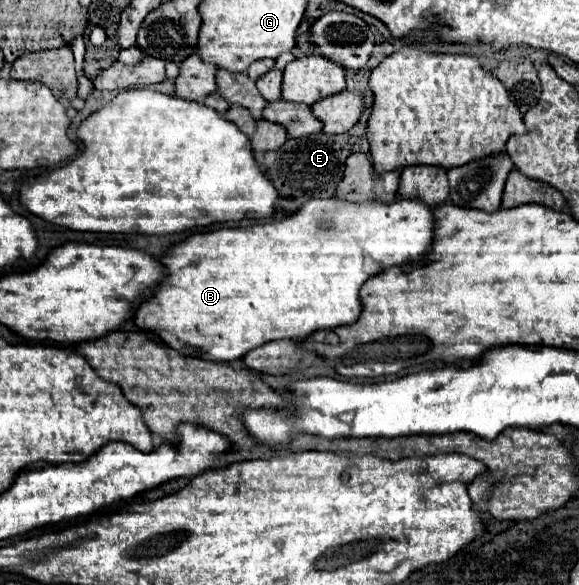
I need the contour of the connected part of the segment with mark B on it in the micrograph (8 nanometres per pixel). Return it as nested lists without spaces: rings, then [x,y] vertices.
[[[338,198],[312,200],[300,206],[292,216],[268,224],[198,232],[158,256],[160,264],[168,268],[168,278],[160,282],[152,298],[136,310],[134,324],[140,330],[154,332],[168,346],[186,356],[214,362],[238,360],[248,350],[272,340],[300,342],[320,328],[336,328],[356,322],[362,310],[358,300],[360,286],[386,268],[410,262],[425,264],[432,236],[432,208],[416,198],[400,198],[390,206],[376,200],[364,204]]]

